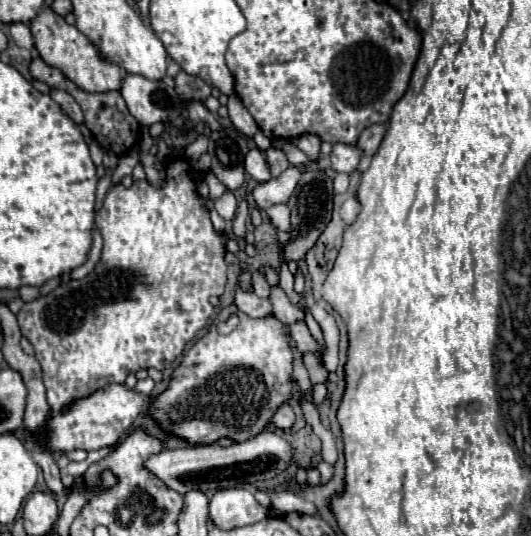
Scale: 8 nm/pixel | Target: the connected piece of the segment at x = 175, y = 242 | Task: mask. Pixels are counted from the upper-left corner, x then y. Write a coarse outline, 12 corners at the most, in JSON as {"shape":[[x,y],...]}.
{"shape":[[183,156],[113,184],[103,254],[19,312],[63,412],[165,370],[227,284]]}

